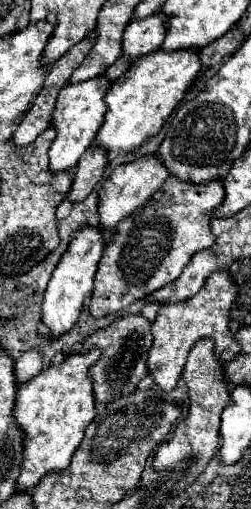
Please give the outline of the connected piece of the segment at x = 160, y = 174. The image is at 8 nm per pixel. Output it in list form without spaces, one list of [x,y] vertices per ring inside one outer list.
[[[147,154],[133,162],[121,164],[119,168],[115,168],[111,172],[109,180],[103,184],[103,188],[99,192],[99,222],[101,222],[101,230],[103,230],[103,236],[107,242],[113,238],[115,226],[123,218],[127,218],[133,210],[141,208],[163,186],[167,176],[169,176],[169,170],[163,166],[163,162],[155,154]]]

